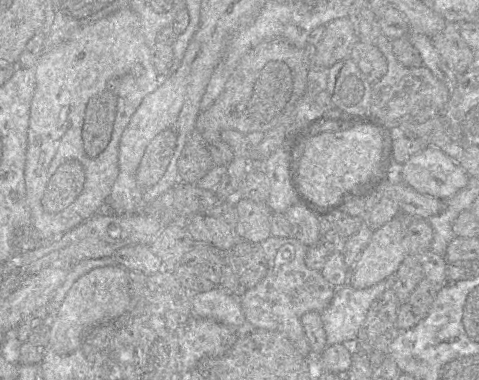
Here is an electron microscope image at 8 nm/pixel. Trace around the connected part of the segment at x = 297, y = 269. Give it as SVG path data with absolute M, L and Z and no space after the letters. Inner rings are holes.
M270 236L261 243L261 247L267 259L268 273L254 288L240 293L240 302L246 319L256 328L263 328L286 335L302 356L312 359L316 356L312 354L309 341L301 324L301 317L309 311L321 313L326 309L331 303L337 288L323 277L321 271L312 270L306 266L305 256L308 247L296 238Z

